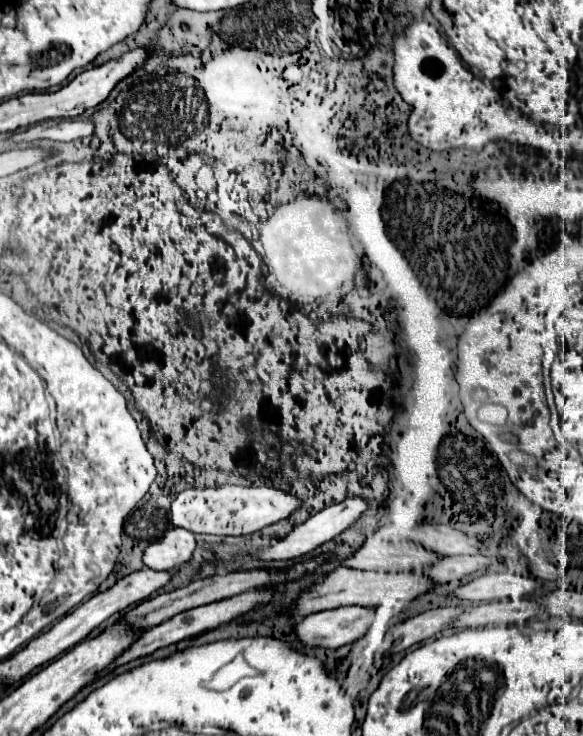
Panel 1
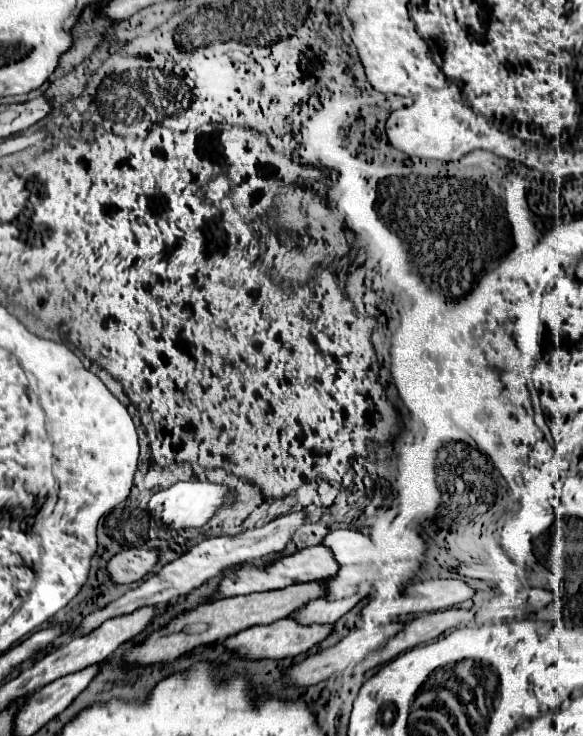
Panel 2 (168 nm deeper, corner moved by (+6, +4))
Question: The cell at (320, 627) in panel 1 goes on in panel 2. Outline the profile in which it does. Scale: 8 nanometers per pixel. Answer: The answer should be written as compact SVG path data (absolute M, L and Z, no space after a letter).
M284 618L274 624L266 626L252 626L248 630L242 630L236 636L230 636L224 640L224 648L238 652L240 656L248 658L288 658L308 652L310 648L318 646L322 640L326 640L334 632L334 624L330 626L302 626L296 622L296 618Z

